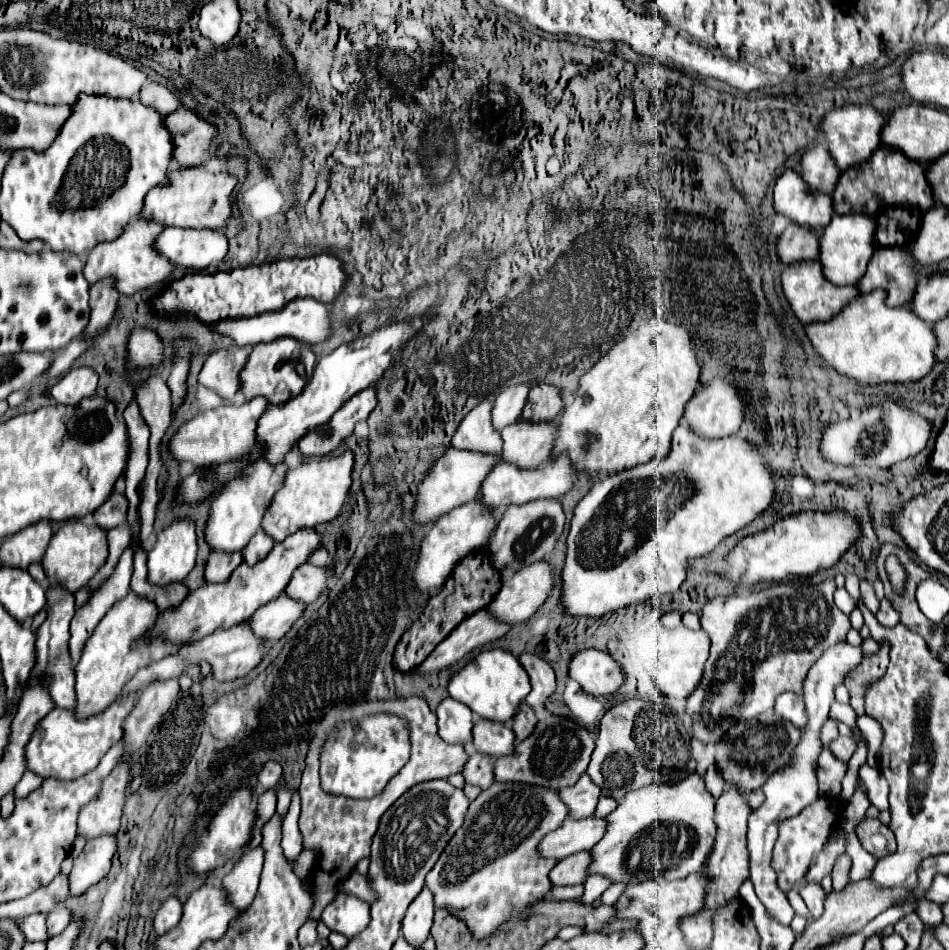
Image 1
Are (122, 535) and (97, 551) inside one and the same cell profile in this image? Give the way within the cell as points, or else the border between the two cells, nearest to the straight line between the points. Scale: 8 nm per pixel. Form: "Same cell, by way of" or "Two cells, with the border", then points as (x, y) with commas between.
Two cells, with the border (87, 586), (90, 580), (92, 580), (92, 578), (96, 576), (96, 574), (104, 566), (104, 564), (106, 564), (106, 560), (109, 555), (107, 531)

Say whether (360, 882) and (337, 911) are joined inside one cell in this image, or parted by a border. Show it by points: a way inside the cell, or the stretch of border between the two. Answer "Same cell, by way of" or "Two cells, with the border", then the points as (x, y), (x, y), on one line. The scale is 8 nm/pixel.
Two cells, with the border (337, 893), (345, 892), (355, 894), (358, 898), (360, 898), (360, 900), (364, 900), (364, 902), (367, 902), (370, 905)

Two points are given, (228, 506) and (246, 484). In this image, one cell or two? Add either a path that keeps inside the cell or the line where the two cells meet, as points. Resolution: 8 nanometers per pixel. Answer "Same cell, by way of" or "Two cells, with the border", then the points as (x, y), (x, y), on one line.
Same cell, by way of (241, 495)

